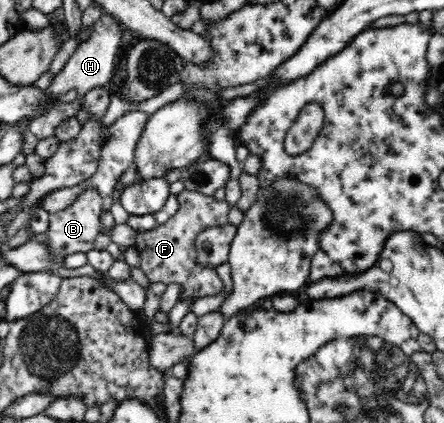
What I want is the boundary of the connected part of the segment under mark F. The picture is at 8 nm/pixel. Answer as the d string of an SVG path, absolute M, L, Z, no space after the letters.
M183 190L178 194L180 209L166 223L138 231L135 239L135 248L141 258L140 264L150 282L180 283L184 287L182 299L187 297L200 298L206 295L216 295L224 289L222 279L215 267L199 266L197 261L196 239L202 231L210 227L226 225L230 219L230 208L225 201L216 201L212 196L200 193L198 190Z

